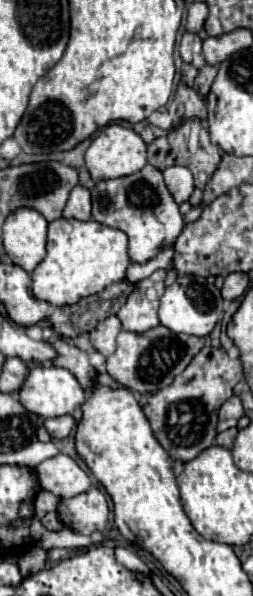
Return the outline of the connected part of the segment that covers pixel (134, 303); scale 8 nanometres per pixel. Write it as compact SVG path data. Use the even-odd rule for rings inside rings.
M157 270L149 278L137 282L135 290L129 294L127 302L117 312L117 318L121 320L125 330L147 332L149 328L155 328L159 324L157 306L159 298L165 292L163 280L165 280L165 270Z

